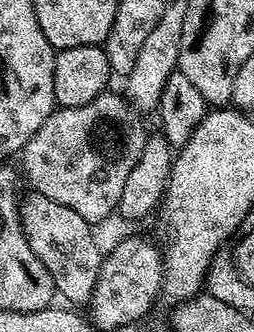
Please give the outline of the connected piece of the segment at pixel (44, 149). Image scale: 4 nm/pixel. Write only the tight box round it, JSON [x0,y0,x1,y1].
[19,91,147,226]

